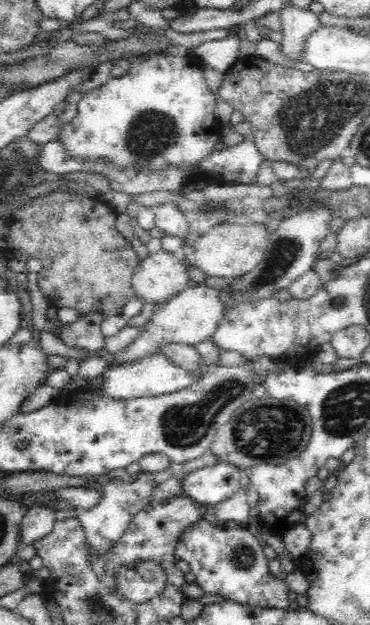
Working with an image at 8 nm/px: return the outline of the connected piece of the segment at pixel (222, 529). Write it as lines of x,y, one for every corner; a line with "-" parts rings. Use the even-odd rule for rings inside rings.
206,520
183,529
176,543
176,549
170,562
181,559
186,561
194,582
203,593
220,595
225,600
253,607
275,607
288,609
294,606
289,600
289,591
284,574
270,571
270,560
265,556
263,541
251,529
228,528
225,524
211,524

